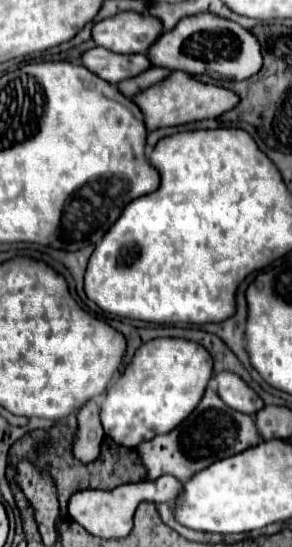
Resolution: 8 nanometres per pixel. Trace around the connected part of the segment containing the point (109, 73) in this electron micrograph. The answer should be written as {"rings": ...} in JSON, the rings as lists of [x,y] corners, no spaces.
{"rings":[[[92,48],[82,54],[80,64],[94,72],[98,78],[106,80],[108,84],[118,84],[126,78],[138,76],[146,68],[150,68],[150,62],[144,54],[112,54],[106,52],[106,48]]]}

